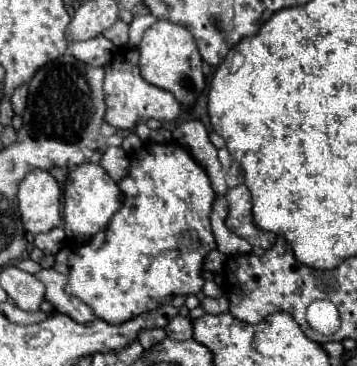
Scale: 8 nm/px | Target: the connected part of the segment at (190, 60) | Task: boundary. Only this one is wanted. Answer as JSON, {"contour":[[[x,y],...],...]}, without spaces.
{"contour":[[[159,19],[145,31],[143,41],[139,45],[139,53],[141,53],[139,59],[141,77],[173,93],[175,99],[183,105],[183,109],[191,109],[197,97],[205,89],[205,75],[203,75],[203,59],[199,55],[195,37],[189,33],[189,29],[167,19]]]}

